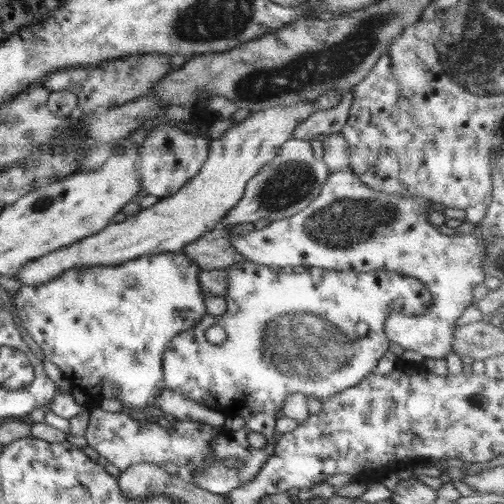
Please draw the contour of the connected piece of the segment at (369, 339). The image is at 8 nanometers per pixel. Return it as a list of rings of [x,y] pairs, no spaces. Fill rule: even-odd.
[[[245,260],[239,264],[234,264],[231,268],[224,269],[226,276],[226,293],[225,300],[227,302],[227,310],[225,314],[221,316],[210,316],[207,313],[201,317],[199,322],[195,323],[195,326],[191,330],[186,330],[185,332],[180,332],[179,334],[172,337],[172,341],[168,341],[166,345],[166,350],[164,355],[162,355],[162,370],[163,370],[163,380],[165,383],[165,388],[168,391],[176,392],[187,397],[189,400],[195,401],[198,404],[203,404],[203,406],[209,409],[215,410],[216,412],[223,413],[226,417],[240,417],[246,420],[246,427],[243,430],[246,432],[258,432],[266,438],[267,443],[263,448],[255,448],[246,444],[246,442],[232,442],[236,448],[234,452],[212,452],[212,457],[210,457],[210,464],[208,464],[208,459],[206,459],[206,465],[202,465],[198,471],[194,471],[194,484],[198,485],[198,488],[211,492],[212,494],[225,495],[226,493],[249,483],[256,477],[256,475],[262,470],[264,463],[268,461],[268,457],[274,454],[274,447],[276,447],[276,421],[281,416],[282,406],[284,402],[291,396],[304,395],[307,402],[318,400],[320,403],[324,403],[331,397],[337,395],[338,392],[343,392],[348,388],[356,386],[359,384],[360,380],[364,380],[366,376],[370,375],[370,372],[376,370],[376,365],[378,360],[384,356],[385,351],[389,350],[390,340],[384,333],[384,324],[391,313],[401,313],[402,315],[420,315],[425,314],[431,308],[432,304],[432,294],[426,289],[426,286],[416,278],[412,276],[405,276],[404,274],[397,274],[397,272],[389,272],[384,270],[383,272],[360,272],[356,273],[354,271],[336,271],[336,270],[325,270],[324,268],[310,267],[306,268],[305,272],[298,272],[298,274],[285,274],[282,270],[278,272],[272,272],[269,267],[252,263],[251,261]],[[212,326],[221,326],[226,333],[226,340],[220,345],[212,345],[208,342],[204,335],[208,328]],[[228,457],[237,457],[242,460],[243,465],[240,468],[228,468],[224,465],[224,460]]]

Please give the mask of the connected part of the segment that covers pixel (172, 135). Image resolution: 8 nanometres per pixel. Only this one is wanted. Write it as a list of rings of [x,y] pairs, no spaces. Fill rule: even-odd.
[[[173,123],[154,126],[138,147],[136,169],[140,173],[142,194],[153,194],[159,199],[178,192],[192,177],[198,174],[204,160],[208,158],[211,137],[187,133]]]

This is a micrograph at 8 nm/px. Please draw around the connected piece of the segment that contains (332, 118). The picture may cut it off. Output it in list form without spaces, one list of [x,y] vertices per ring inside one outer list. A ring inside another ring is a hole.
[[[350,89],[350,91],[344,93],[340,103],[335,107],[316,111],[306,118],[304,122],[297,124],[294,132],[292,132],[293,138],[312,142],[320,134],[340,133],[348,116],[350,116],[352,100],[354,100],[354,93],[353,89]]]

